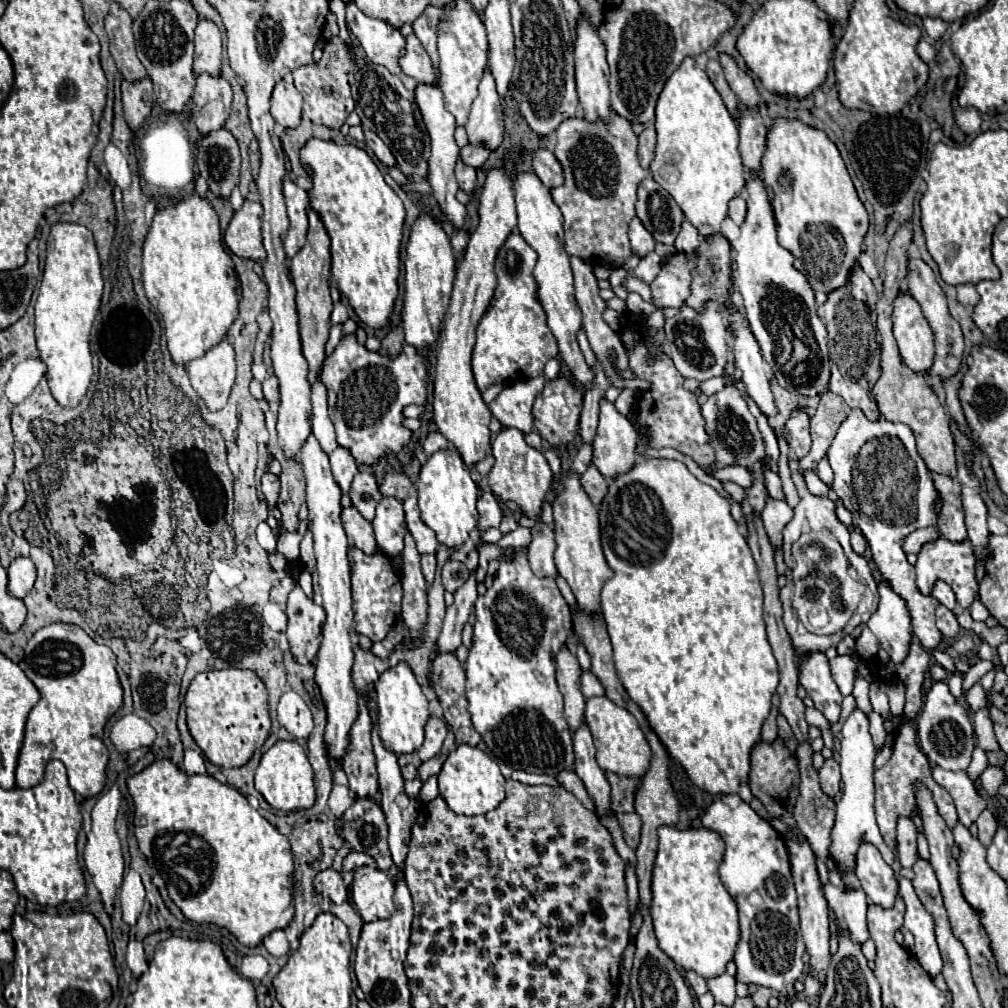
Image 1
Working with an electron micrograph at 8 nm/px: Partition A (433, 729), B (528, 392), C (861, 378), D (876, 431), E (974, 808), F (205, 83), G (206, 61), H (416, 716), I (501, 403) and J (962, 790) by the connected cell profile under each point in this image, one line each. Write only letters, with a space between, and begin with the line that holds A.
A
B I
C
D
E J
F
G
H

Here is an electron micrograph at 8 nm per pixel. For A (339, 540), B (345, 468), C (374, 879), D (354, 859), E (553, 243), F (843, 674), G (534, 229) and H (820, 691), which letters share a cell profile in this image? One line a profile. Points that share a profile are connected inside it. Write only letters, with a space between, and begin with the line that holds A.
A
B
C
D
E G
F
H

